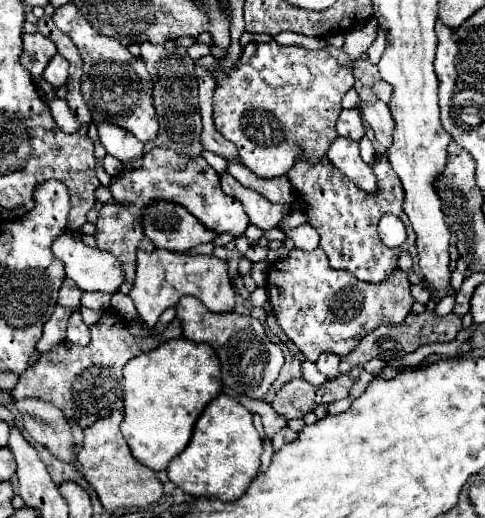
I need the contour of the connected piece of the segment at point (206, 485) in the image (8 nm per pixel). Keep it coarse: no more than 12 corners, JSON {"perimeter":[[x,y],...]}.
{"perimeter":[[222,393],[206,405],[170,481],[234,501],[260,469],[252,413]]}

